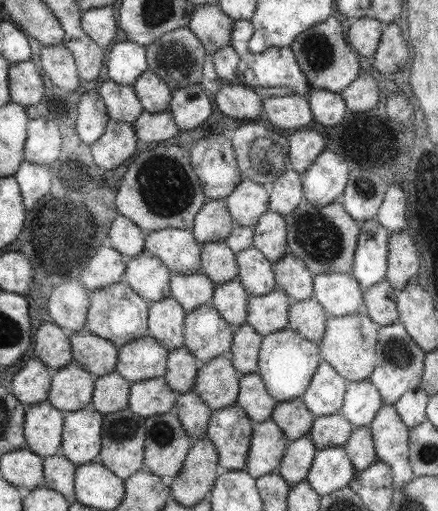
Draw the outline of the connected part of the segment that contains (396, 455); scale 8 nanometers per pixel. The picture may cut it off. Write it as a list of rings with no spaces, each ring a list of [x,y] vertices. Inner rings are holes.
[[[383,405],[368,424],[375,459],[391,469],[393,489],[412,480],[413,474],[407,460],[408,429],[402,424],[392,405]]]

